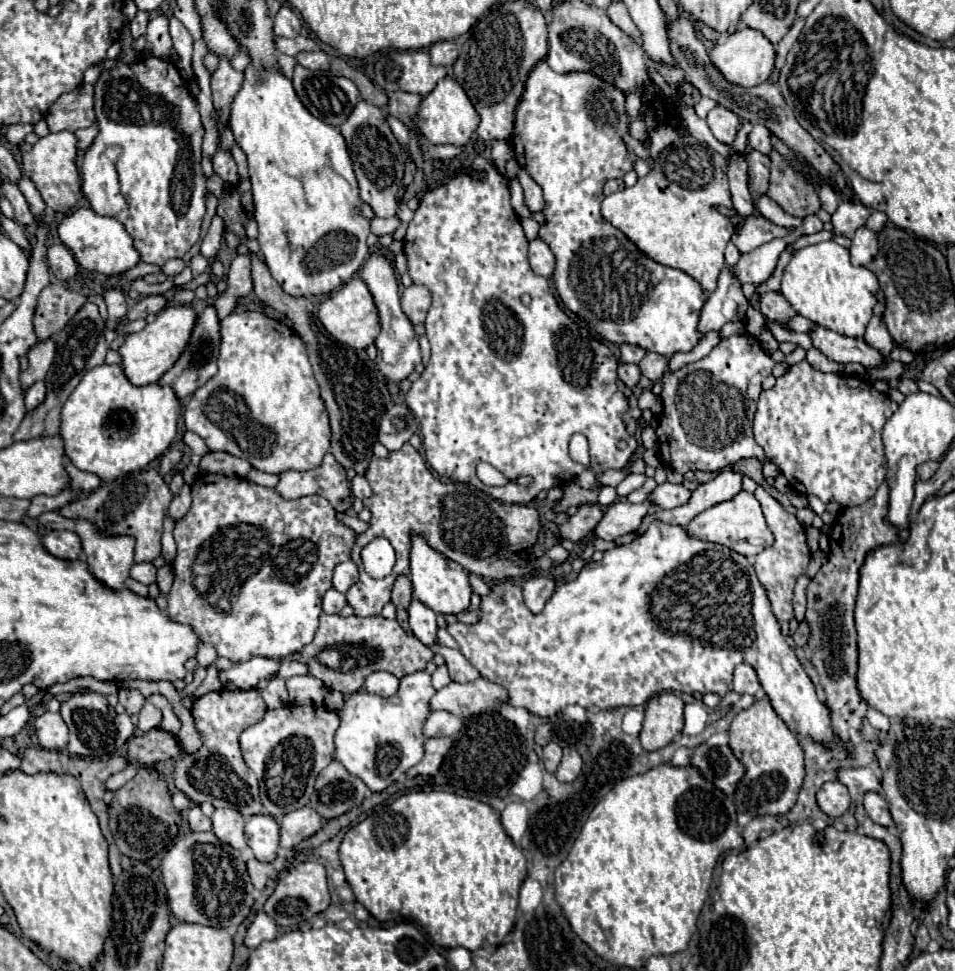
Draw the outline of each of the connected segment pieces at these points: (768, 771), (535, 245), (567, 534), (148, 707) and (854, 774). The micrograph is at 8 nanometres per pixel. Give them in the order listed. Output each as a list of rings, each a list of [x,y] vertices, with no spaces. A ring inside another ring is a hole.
[[[768,697],[754,701],[750,709],[740,711],[730,725],[730,747],[734,755],[744,763],[746,775],[738,783],[734,801],[738,811],[752,815],[784,815],[796,803],[798,789],[804,781],[804,751],[798,745],[796,735],[776,715]]]
[[[534,239],[530,241],[530,251],[528,251],[528,259],[530,259],[530,267],[536,275],[542,277],[550,277],[554,273],[554,253],[550,251],[550,247],[542,241],[542,239]]]
[[[598,503],[592,505],[580,505],[580,509],[560,527],[560,535],[564,539],[570,539],[572,543],[578,543],[584,535],[588,535],[588,531],[592,531],[592,527],[602,519],[604,509]]]
[[[144,703],[142,711],[138,715],[137,728],[142,732],[148,732],[149,730],[158,727],[162,721],[162,713],[160,709],[156,709],[152,703]]]
[[[842,767],[838,769],[838,781],[848,787],[852,799],[860,799],[866,791],[880,791],[880,779],[870,767]]]

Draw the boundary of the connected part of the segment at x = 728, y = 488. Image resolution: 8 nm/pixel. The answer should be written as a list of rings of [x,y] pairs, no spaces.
[[[730,469],[720,471],[718,477],[712,479],[710,483],[698,485],[684,505],[674,507],[674,509],[656,509],[650,515],[646,515],[637,532],[642,535],[648,529],[648,525],[656,519],[670,523],[670,525],[686,527],[700,511],[704,511],[716,503],[732,499],[732,495],[736,495],[738,491],[742,491],[742,475],[734,473]]]

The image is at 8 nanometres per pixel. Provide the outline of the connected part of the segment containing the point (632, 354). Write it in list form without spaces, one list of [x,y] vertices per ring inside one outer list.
[[[622,345],[620,353],[622,353],[624,363],[640,363],[646,355],[646,351],[642,347],[636,347],[636,345]]]

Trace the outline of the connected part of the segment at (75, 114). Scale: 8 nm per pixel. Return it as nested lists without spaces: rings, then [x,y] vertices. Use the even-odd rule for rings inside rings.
[[[82,83],[74,91],[60,95],[46,113],[46,123],[50,131],[76,131],[82,127],[90,127],[94,123],[92,111],[92,85]]]

